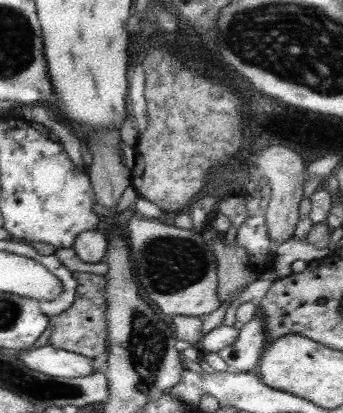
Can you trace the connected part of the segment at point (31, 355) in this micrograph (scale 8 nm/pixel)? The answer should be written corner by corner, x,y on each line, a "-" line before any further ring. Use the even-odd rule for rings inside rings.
49,344
17,354
21,362
37,372
49,376
77,378
89,376
95,372
93,358
58,349

